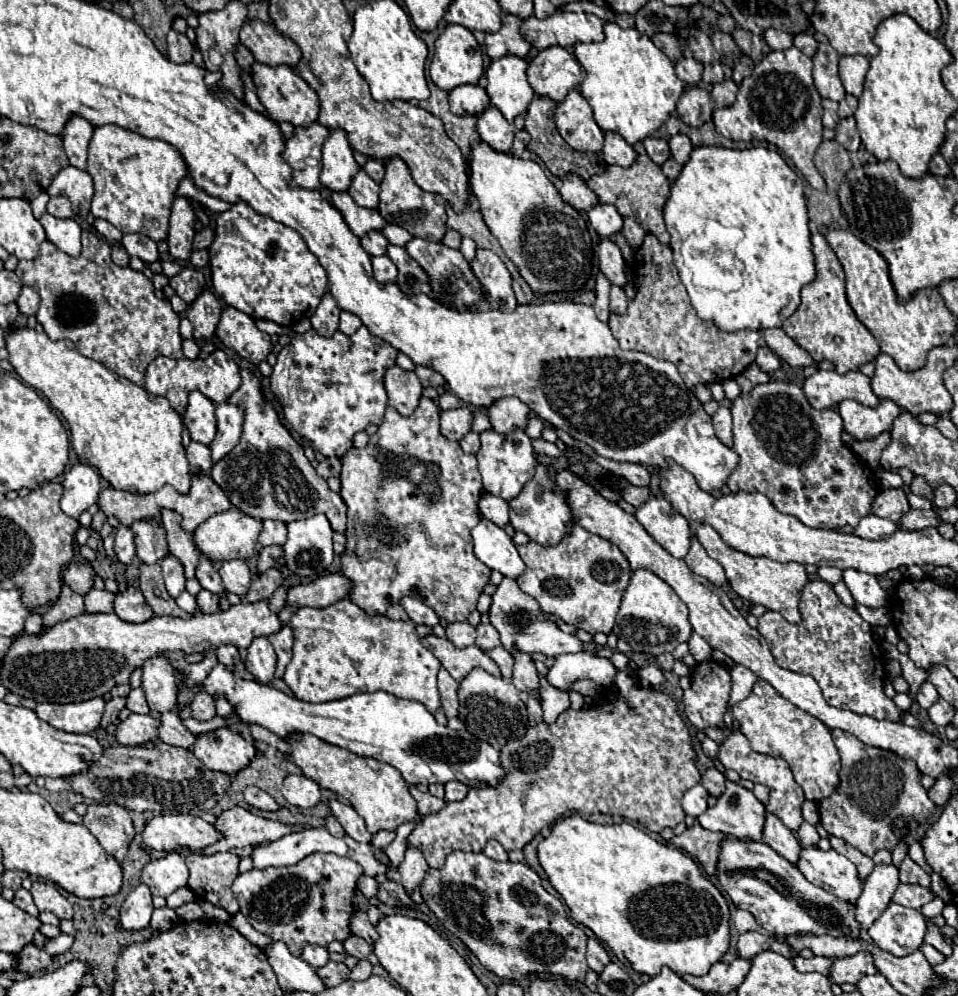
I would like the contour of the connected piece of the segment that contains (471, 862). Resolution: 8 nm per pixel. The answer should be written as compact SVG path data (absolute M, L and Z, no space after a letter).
M451 852L441 870L427 870L421 884L421 894L425 904L435 912L443 926L461 938L465 946L479 958L479 962L495 976L515 980L533 972L551 972L567 980L585 980L587 936L567 918L563 902L543 888L539 874L531 866L523 862L489 860L483 852Z

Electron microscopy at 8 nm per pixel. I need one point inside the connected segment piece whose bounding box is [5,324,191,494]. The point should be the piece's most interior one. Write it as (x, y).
(134, 439)

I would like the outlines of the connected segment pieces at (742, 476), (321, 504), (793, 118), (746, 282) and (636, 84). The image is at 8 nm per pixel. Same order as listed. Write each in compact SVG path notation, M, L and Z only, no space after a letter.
M773 380L763 384L763 392L755 388L749 394L737 396L731 402L731 414L733 414L733 450L739 454L739 464L727 480L731 492L737 490L761 492L773 502L773 506L779 512L795 516L809 528L839 528L845 524L855 526L863 516L871 512L871 502L877 496L879 486L873 478L873 472L851 452L851 448L847 448L841 442L843 420L835 410L831 408L817 410L807 402L799 386Z
M241 368L241 378L243 382L239 390L227 402L243 408L243 434L239 444L213 466L211 478L223 488L223 492L229 496L235 508L253 518L271 518L289 524L293 520L307 518L315 512L323 512L329 518L331 528L339 534L345 534L345 502L327 486L327 482L321 476L317 476L315 468L303 454L299 442L281 424L275 406L265 398L261 390L259 376L247 368Z
M787 48L781 52L769 52L753 72L741 82L737 100L727 108L717 108L713 112L713 122L719 134L731 140L767 140L781 148L805 176L805 180L817 188L825 190L825 180L813 164L813 154L821 144L821 96L817 94L811 78L813 62L801 50Z
M721 146L693 148L681 176L673 182L663 214L671 234L669 246L675 266L687 288L691 306L699 318L713 322L725 332L779 328L799 308L801 288L817 276L803 180L787 166L777 150L763 146L747 150Z
M607 22L603 42L577 44L573 54L585 70L585 80L579 90L591 104L595 122L605 132L621 134L631 146L665 124L687 86L677 78L673 62L651 42L649 36L639 34L635 28L623 30L617 24Z

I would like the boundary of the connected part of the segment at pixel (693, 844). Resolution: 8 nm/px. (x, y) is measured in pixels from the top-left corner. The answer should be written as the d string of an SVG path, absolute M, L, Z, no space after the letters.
M693 824L683 834L673 836L671 844L689 852L703 866L705 874L713 876L717 872L717 856L721 850L721 840L739 840L739 838L733 838L723 832L709 832L699 824Z

